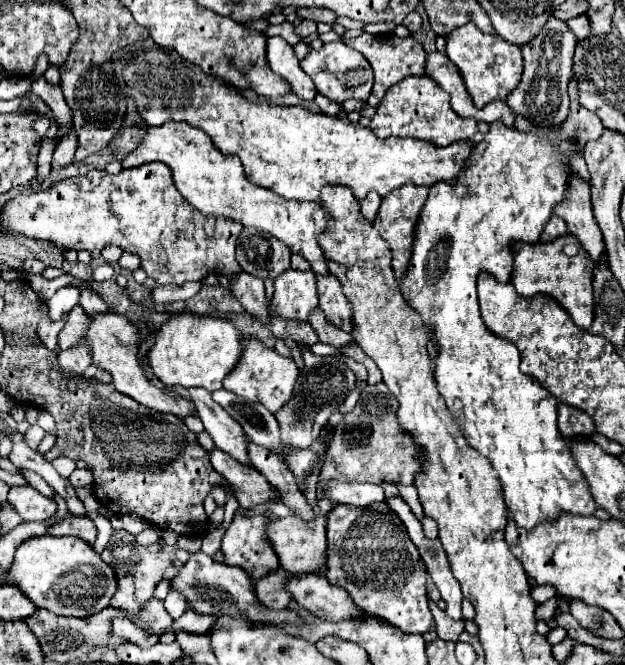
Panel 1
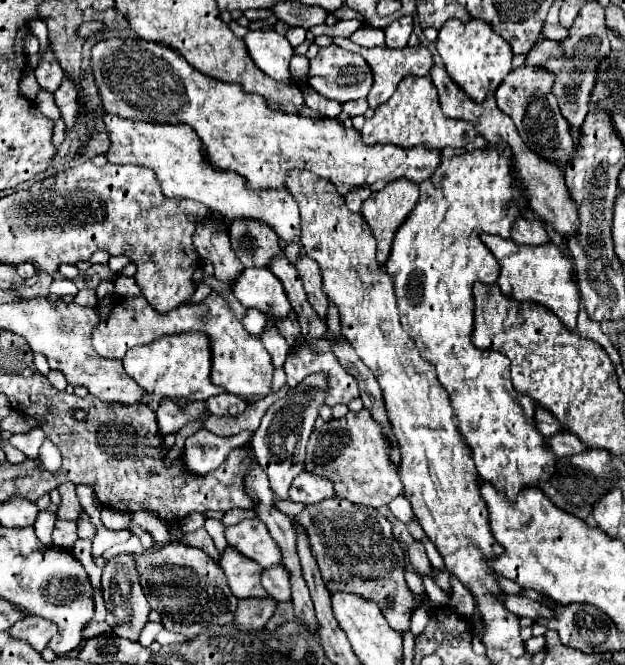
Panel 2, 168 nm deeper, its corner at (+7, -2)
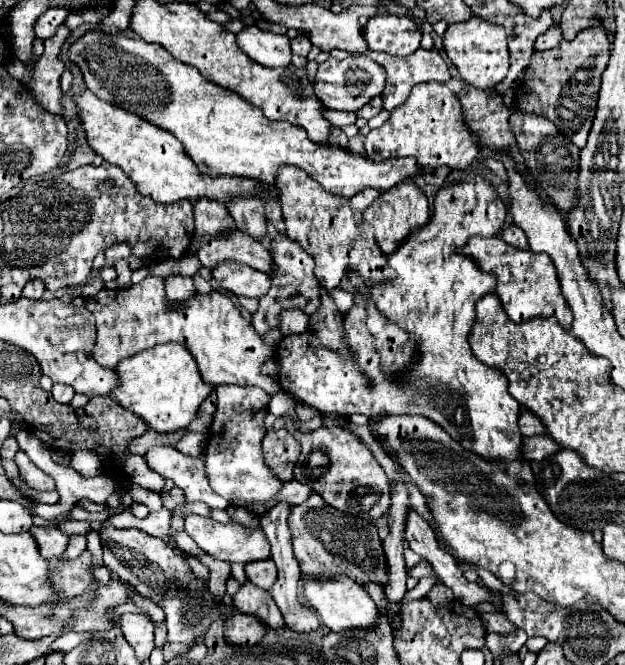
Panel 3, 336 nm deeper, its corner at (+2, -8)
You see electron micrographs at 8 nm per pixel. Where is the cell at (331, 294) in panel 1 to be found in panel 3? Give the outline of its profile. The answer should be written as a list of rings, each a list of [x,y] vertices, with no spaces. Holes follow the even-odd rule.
[[[276,234],[276,238],[270,244],[270,254],[274,262],[274,276],[270,276],[272,286],[270,286],[270,292],[262,296],[260,306],[252,316],[252,326],[260,336],[264,336],[268,330],[278,328],[278,316],[284,310],[298,308],[304,314],[312,316],[320,306],[320,284],[314,276],[314,260],[310,258],[310,254],[304,252],[302,246],[290,240],[286,234]]]

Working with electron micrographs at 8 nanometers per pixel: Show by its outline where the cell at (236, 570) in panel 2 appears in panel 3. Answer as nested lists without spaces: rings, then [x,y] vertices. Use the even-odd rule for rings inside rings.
[[[246,582],[234,596],[234,606],[242,614],[256,616],[262,624],[266,624],[272,630],[284,628],[282,614],[278,612],[278,606],[274,604],[274,598],[270,592]]]

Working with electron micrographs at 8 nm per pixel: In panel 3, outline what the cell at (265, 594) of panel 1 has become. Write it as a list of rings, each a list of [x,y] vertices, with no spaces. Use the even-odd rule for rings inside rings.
[[[240,612],[224,622],[224,640],[232,646],[256,646],[266,632],[268,628],[258,618]]]

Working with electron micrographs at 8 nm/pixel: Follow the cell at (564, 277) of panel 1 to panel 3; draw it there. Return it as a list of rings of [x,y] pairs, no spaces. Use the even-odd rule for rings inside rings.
[[[474,236],[466,242],[464,248],[460,248],[460,252],[464,252],[464,256],[470,256],[480,266],[480,270],[496,274],[496,280],[498,280],[496,296],[500,298],[502,308],[506,310],[510,320],[520,324],[530,318],[554,316],[562,328],[570,330],[572,312],[570,312],[570,306],[566,304],[566,298],[560,292],[556,268],[546,254],[536,256],[530,250],[518,250],[518,248],[506,244],[500,236],[492,236],[492,238]]]

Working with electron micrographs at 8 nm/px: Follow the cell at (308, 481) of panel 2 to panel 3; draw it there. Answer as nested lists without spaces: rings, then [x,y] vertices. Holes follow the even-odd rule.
[[[216,386],[218,404],[214,422],[208,432],[208,446],[204,454],[204,466],[206,466],[206,478],[212,486],[212,490],[228,500],[232,506],[250,506],[250,504],[268,504],[278,496],[276,502],[288,502],[288,504],[302,504],[312,490],[306,484],[300,484],[298,480],[290,480],[286,484],[280,484],[278,478],[274,478],[272,470],[264,466],[264,452],[262,452],[262,438],[266,434],[264,420],[268,414],[270,394],[262,392],[262,388],[242,388],[242,386]]]

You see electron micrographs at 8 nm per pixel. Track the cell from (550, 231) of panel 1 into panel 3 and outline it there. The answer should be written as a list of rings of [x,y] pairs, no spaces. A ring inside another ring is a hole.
[[[510,224],[510,226],[502,232],[502,240],[508,242],[510,246],[514,246],[514,248],[520,248],[520,250],[526,250],[526,248],[528,248],[526,234],[524,234],[524,230],[518,228],[516,224]]]

